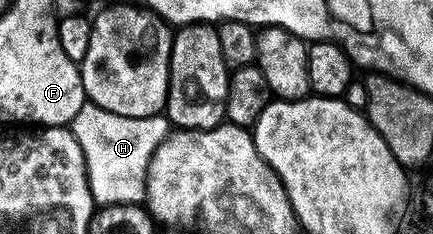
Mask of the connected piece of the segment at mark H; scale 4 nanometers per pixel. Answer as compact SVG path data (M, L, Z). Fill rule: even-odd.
M88 102L81 110L77 110L69 127L77 142L81 142L81 150L85 154L89 190L96 205L142 205L147 195L149 162L169 131L166 115L125 118Z

